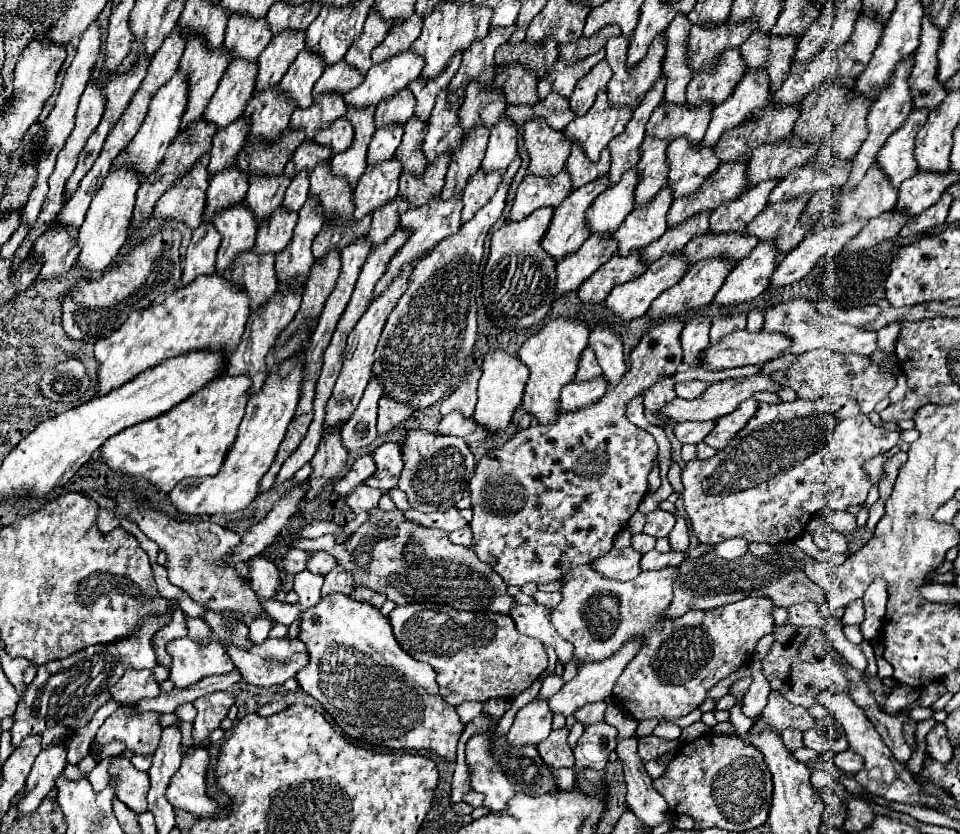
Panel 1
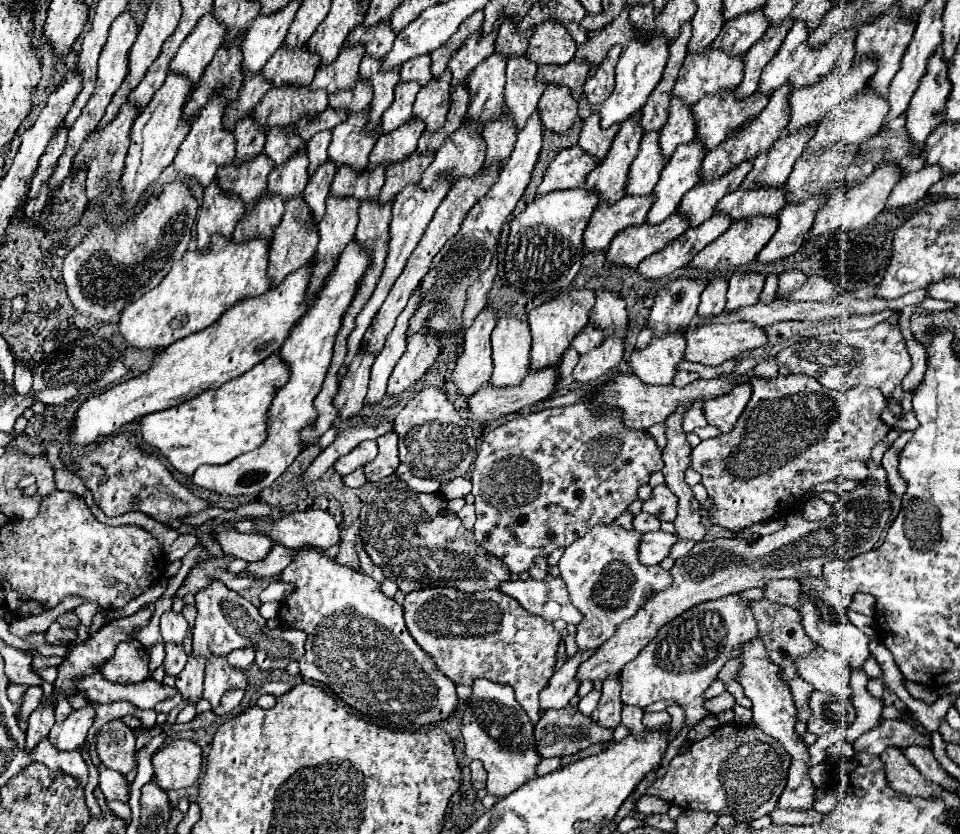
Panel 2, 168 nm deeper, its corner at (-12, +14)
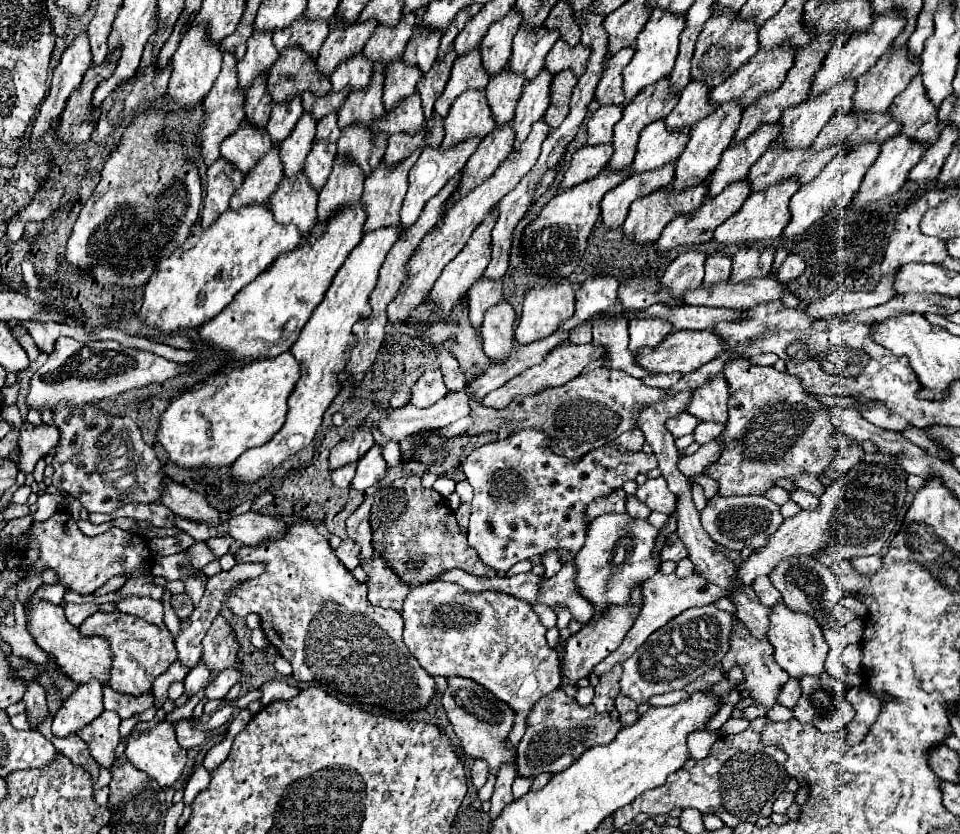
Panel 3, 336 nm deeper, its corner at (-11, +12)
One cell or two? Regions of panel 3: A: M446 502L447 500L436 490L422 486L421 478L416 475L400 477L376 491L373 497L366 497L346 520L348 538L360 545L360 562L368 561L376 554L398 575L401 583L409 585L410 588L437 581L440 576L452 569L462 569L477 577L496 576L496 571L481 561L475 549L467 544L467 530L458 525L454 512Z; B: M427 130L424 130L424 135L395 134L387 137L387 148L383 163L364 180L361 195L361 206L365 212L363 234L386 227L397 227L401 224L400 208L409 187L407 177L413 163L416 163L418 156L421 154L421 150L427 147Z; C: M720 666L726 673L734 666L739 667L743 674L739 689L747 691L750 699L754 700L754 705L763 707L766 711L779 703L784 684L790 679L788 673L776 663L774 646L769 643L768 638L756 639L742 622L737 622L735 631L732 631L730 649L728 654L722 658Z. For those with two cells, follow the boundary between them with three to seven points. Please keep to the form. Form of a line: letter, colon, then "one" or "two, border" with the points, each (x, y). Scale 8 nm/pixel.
A: two, border (373, 497), (368, 521), (374, 553)
B: two, border (420, 150), (417, 149), (402, 162), (396, 163), (393, 166), (383, 162)
C: one

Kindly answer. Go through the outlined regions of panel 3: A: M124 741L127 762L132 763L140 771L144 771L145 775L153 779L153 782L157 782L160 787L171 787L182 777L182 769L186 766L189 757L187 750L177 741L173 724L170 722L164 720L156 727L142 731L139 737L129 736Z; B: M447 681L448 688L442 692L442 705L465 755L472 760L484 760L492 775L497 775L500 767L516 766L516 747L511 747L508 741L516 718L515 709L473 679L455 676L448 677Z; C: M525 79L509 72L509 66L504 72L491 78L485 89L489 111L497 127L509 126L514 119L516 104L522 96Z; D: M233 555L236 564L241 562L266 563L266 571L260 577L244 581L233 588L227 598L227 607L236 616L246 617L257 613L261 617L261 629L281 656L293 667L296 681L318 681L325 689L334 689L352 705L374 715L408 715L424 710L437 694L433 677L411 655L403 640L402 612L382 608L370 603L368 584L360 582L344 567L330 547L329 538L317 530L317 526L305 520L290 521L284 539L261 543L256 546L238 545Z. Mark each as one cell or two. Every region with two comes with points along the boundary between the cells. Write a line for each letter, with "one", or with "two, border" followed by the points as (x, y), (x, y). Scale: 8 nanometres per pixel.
A: one
B: one
C: one
D: one

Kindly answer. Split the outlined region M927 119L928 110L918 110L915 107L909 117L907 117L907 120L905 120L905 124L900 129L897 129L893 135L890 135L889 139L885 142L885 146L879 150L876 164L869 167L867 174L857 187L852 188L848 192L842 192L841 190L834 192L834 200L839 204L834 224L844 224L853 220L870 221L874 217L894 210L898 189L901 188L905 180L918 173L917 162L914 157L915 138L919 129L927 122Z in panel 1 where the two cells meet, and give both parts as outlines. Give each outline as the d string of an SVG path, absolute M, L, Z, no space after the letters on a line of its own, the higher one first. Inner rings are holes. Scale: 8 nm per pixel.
M917 107L911 111L905 124L897 129L879 150L876 158L877 168L889 178L894 189L898 190L905 180L918 173L914 157L915 138L919 129L928 119L928 110Z
M874 164L857 187L848 192L838 190L833 196L839 204L834 224L844 224L853 220L870 221L894 210L898 190Z

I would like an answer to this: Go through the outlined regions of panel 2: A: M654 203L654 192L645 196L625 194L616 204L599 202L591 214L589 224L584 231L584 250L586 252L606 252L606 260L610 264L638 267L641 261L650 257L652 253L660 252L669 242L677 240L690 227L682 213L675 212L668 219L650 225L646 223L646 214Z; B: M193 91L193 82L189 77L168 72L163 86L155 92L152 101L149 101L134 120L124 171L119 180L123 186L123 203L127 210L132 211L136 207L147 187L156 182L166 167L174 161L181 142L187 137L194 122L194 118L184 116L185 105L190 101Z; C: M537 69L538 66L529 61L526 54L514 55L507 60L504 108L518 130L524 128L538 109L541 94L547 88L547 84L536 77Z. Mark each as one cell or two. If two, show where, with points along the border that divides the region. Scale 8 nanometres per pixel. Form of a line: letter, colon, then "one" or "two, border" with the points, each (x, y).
A: two, border (645, 222), (626, 227), (620, 231), (610, 241), (606, 251)
B: one
C: one

